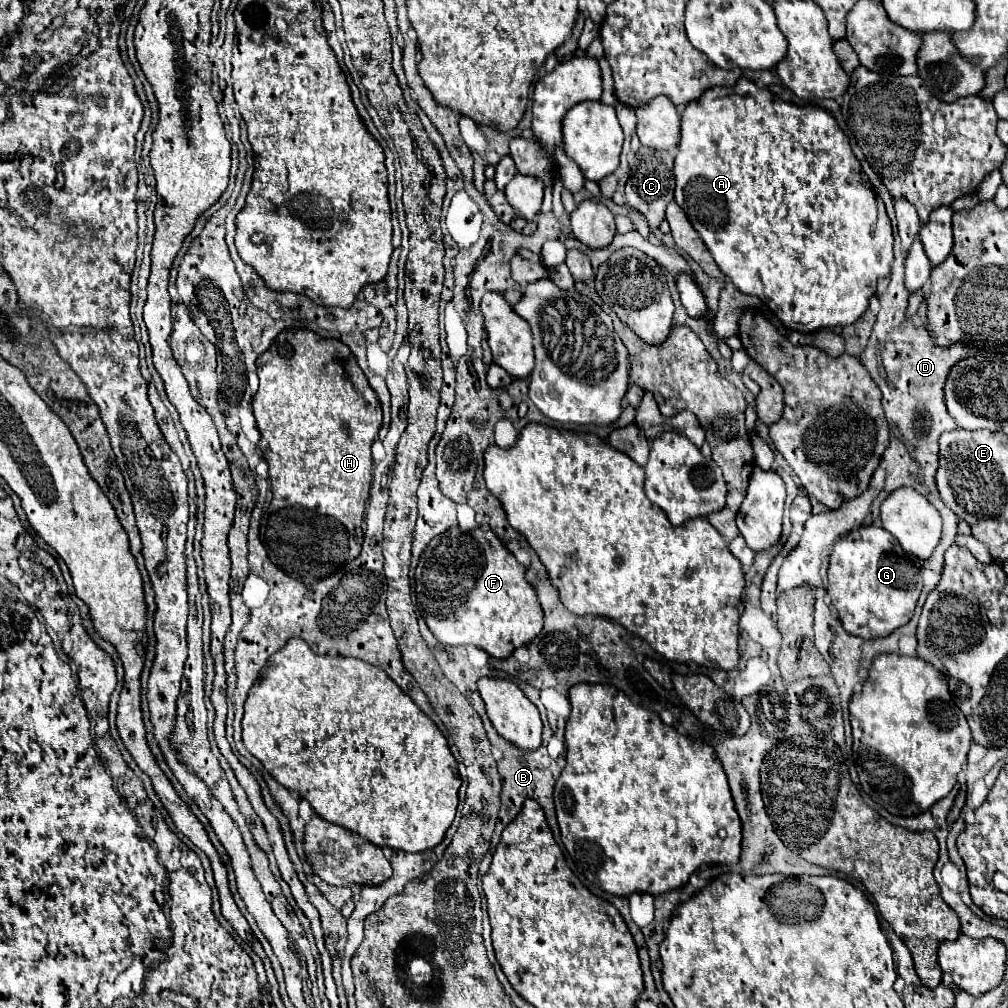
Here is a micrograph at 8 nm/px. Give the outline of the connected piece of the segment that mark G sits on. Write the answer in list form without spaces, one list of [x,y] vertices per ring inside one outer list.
[[[860,526],[846,534],[830,556],[828,596],[838,610],[846,632],[864,640],[888,636],[904,626],[920,596],[920,564],[906,554],[896,538],[878,526]]]

